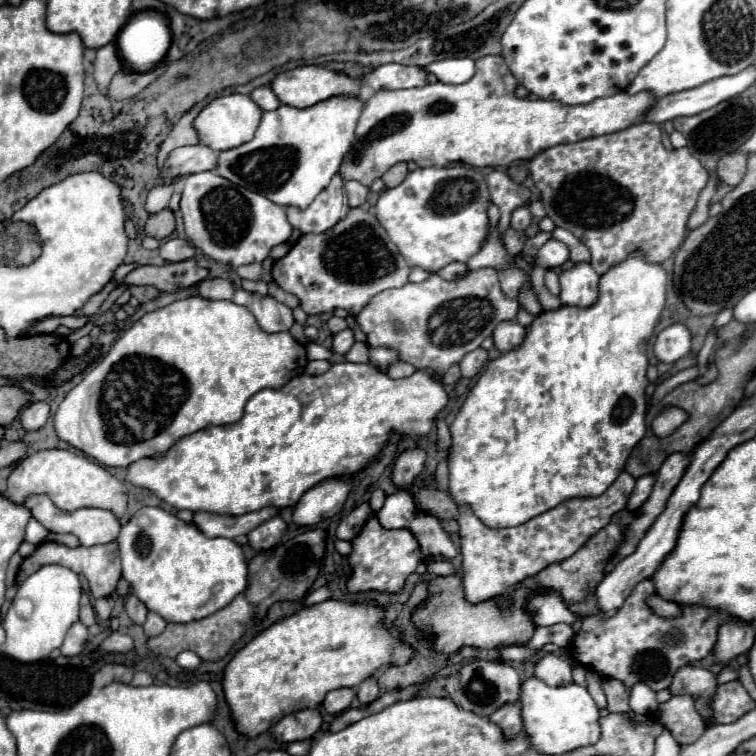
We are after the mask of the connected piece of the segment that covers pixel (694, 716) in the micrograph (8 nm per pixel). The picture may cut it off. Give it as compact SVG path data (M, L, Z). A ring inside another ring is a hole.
M690 694L672 696L668 702L660 704L656 718L670 730L670 734L680 744L692 744L704 734L704 720L694 710L694 698Z

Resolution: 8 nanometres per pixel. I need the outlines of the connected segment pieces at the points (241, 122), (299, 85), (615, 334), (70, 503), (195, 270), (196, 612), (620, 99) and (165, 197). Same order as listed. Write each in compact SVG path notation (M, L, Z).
M228 94L228 96L214 98L200 110L200 114L194 118L194 130L206 146L222 152L222 150L230 150L230 148L236 148L236 146L252 140L252 136L260 124L260 118L262 118L262 110L256 104L252 104L250 96Z
M296 66L292 70L280 72L270 88L282 104L294 108L308 108L328 96L346 94L360 96L360 84L342 72L332 72L326 66Z
M634 250L626 260L612 266L608 272L604 272L600 276L600 284L598 284L600 296L598 296L596 304L592 304L588 308L560 306L556 312L554 310L540 312L534 318L528 336L524 338L524 342L518 348L488 362L488 366L480 374L476 386L470 390L464 406L460 408L456 420L450 424L450 434L452 434L450 494L452 494L454 502L468 504L474 510L474 514L490 528L508 528L508 526L520 526L520 524L528 522L530 518L538 516L540 512L546 512L548 508L554 508L556 504L560 504L568 498L604 494L604 490L624 470L626 458L630 456L632 448L640 442L640 438L646 432L646 424L644 424L644 412L646 412L644 390L648 386L646 344L648 344L648 338L654 334L654 326L656 326L656 322L664 310L664 304L666 304L666 280L668 280L668 274L660 264L648 262L644 258L642 250Z
M38 450L32 456L20 460L10 478L6 496L14 504L22 504L24 496L30 494L48 494L50 500L60 510L76 510L76 508L104 508L110 510L116 518L122 518L128 504L128 488L116 476L112 476L98 462L74 454L70 450Z
M194 258L182 262L166 262L162 266L138 266L118 286L154 286L160 292L178 292L208 278L208 268L202 268Z
M140 508L128 524L120 528L118 534L120 544L120 560L122 560L122 576L130 584L130 592L134 592L148 610L158 612L166 622L194 622L202 620L226 604L234 600L246 588L246 560L242 548L228 538L208 538L196 524L182 522L174 514L162 508Z
M484 56L476 62L476 74L472 80L464 84L444 84L434 82L420 88L408 90L378 90L368 102L358 120L356 142L344 164L340 168L340 176L344 180L358 180L364 186L370 186L376 178L380 178L392 164L414 160L420 168L424 166L446 166L450 162L464 162L468 166L508 166L512 162L530 160L538 152L552 148L556 144L580 142L592 136L612 134L624 130L640 120L640 116L652 106L656 100L650 92L626 94L618 92L614 96L596 98L588 104L566 106L558 100L540 100L540 98L518 98L516 88L520 80L510 72L506 60L502 56Z
M173 183L153 187L148 193L146 210L148 210L150 214L154 214L154 212L159 212L162 208L168 208L172 192L174 192Z

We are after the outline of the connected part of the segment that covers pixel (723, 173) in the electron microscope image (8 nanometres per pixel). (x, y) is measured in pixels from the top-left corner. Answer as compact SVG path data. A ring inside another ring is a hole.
M742 152L724 154L718 162L716 172L724 184L728 184L728 186L740 184L744 178L744 172L746 172L746 156Z

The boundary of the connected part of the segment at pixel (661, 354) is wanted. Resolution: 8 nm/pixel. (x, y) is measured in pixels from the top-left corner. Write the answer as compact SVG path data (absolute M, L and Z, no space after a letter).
M672 324L664 328L654 342L654 356L660 362L672 364L690 354L692 348L692 334L684 324Z

